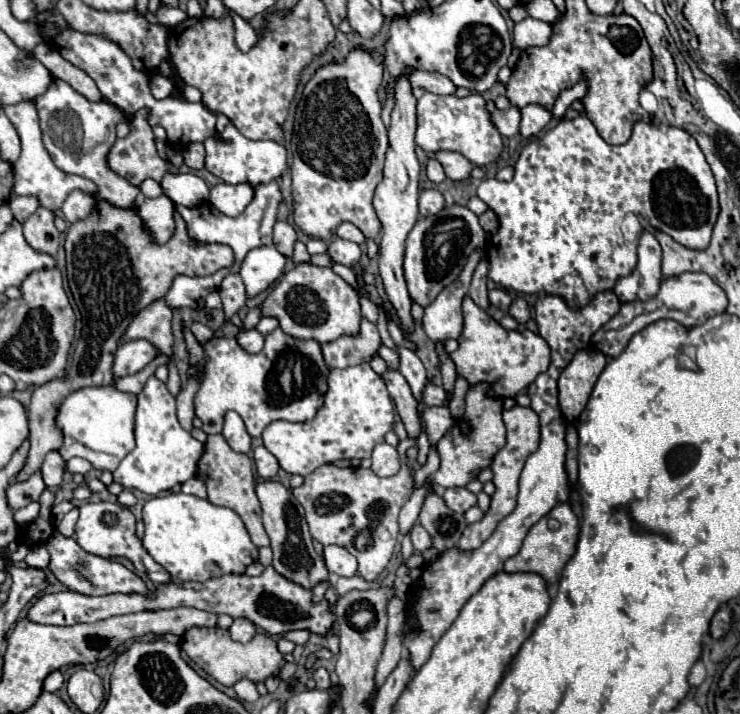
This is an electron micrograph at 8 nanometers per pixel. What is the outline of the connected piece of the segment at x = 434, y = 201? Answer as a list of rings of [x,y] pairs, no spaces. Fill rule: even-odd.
[[[422,190],[418,198],[418,208],[422,216],[434,216],[444,208],[444,196],[438,190]]]

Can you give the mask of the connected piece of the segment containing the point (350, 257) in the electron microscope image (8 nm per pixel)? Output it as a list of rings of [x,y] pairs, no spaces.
[[[334,238],[330,244],[328,244],[328,254],[332,256],[332,260],[336,260],[338,264],[344,264],[344,266],[352,266],[360,260],[362,256],[362,250],[358,248],[358,244],[354,242],[348,242],[348,240],[342,240],[342,238]]]

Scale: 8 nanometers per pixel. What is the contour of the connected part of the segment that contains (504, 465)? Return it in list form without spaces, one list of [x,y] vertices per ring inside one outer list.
[[[514,406],[510,410],[504,410],[504,424],[506,424],[506,432],[508,432],[508,440],[506,446],[502,450],[498,450],[492,456],[492,464],[490,470],[494,474],[492,482],[496,486],[494,494],[492,494],[492,502],[490,508],[484,512],[484,518],[468,524],[466,530],[462,532],[462,538],[458,542],[458,548],[462,550],[474,550],[478,546],[484,544],[484,540],[490,538],[490,534],[494,532],[494,528],[498,526],[498,522],[502,518],[506,518],[514,508],[516,508],[516,496],[518,496],[518,478],[522,472],[522,466],[526,462],[526,458],[536,452],[538,448],[538,440],[540,440],[540,422],[538,422],[538,414],[532,408],[522,408],[522,406]]]

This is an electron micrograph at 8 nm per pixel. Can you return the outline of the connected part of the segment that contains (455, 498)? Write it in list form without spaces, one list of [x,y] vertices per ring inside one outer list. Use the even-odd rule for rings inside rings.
[[[446,488],[446,490],[440,490],[440,496],[450,510],[460,514],[464,514],[470,506],[476,504],[476,494],[468,492],[466,488]]]

